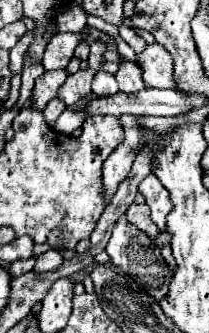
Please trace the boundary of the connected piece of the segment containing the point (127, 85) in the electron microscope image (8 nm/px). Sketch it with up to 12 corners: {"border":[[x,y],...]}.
{"border":[[121,60],[115,80],[123,92],[139,92],[145,86],[141,66]]}

